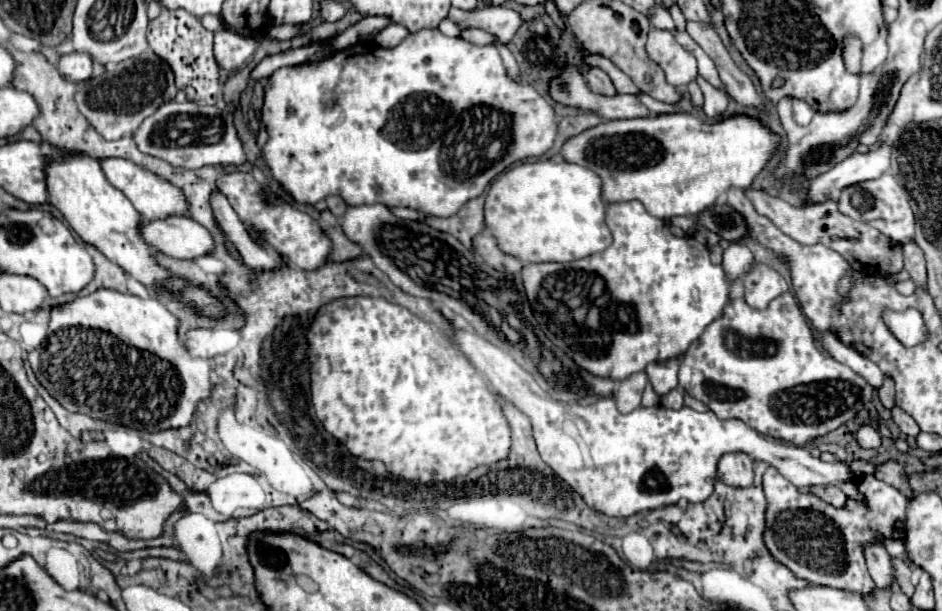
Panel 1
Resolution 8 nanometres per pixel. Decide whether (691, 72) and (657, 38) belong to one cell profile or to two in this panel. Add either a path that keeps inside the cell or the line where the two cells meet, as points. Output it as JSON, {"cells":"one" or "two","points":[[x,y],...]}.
{"cells":"one","points":[[679,54]]}

